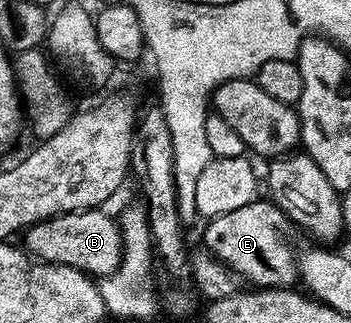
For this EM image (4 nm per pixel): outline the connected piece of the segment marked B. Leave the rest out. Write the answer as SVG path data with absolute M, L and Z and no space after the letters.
M103 209L95 210L77 210L74 214L60 214L57 218L47 218L45 222L37 222L35 226L27 227L23 235L23 249L31 257L42 261L50 262L53 266L69 266L75 270L82 271L83 274L95 276L97 279L107 278L113 274L120 266L124 245L120 228L115 217L103 214Z

